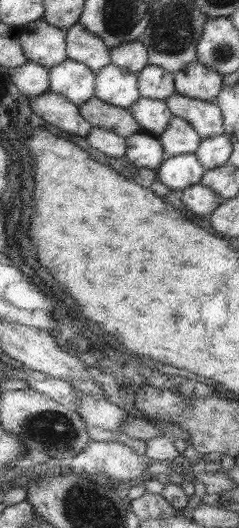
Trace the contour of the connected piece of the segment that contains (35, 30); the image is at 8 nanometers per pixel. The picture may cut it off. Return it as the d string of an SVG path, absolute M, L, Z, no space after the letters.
M41 18L21 27L18 38L26 61L48 69L66 60L66 32Z

